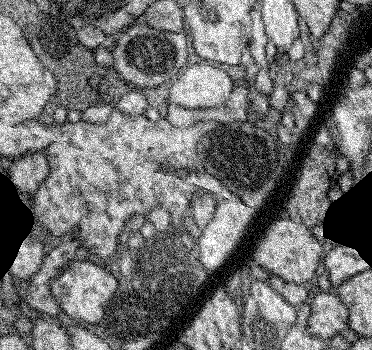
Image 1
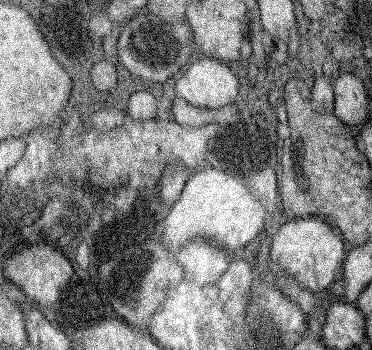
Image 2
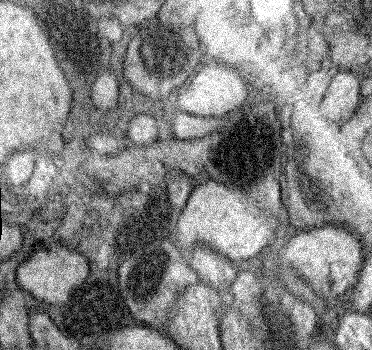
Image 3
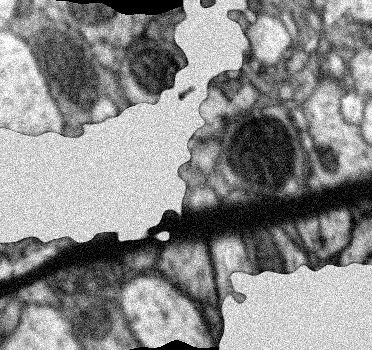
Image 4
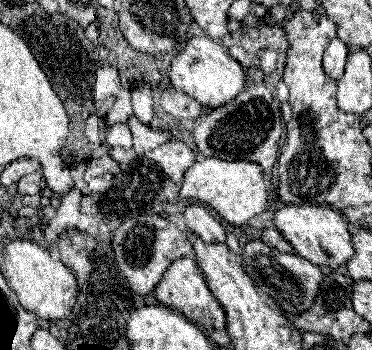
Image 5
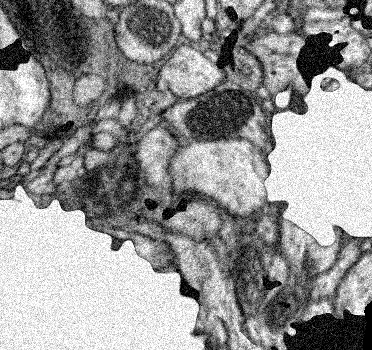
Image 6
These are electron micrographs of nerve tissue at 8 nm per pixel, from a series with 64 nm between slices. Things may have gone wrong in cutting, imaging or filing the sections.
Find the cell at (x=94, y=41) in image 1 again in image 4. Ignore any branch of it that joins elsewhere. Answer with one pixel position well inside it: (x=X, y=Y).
(x=105, y=51)

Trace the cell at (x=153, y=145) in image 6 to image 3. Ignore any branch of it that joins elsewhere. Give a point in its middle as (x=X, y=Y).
(x=179, y=188)

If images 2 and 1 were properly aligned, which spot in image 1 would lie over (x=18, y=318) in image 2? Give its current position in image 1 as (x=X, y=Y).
(x=60, y=332)

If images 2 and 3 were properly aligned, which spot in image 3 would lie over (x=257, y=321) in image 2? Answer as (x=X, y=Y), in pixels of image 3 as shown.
(x=274, y=323)

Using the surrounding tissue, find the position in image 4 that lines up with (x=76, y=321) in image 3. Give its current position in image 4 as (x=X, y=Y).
(x=69, y=278)

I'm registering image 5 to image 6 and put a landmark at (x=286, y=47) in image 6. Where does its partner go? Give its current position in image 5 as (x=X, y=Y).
(x=306, y=22)

